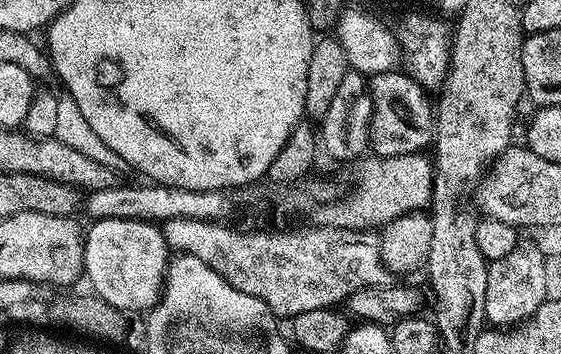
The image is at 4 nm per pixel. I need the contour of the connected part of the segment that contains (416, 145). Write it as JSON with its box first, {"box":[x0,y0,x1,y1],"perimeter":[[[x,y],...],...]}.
{"box":[369,69,435,158],"perimeter":[[[398,69],[372,76],[369,79],[369,95],[373,98],[369,146],[376,158],[416,155],[432,144],[435,134],[435,107],[431,102],[430,92],[420,87],[408,73]]]}

